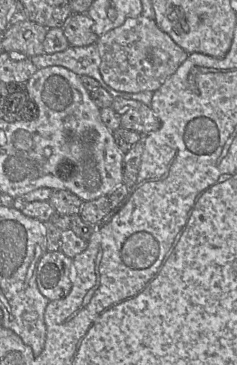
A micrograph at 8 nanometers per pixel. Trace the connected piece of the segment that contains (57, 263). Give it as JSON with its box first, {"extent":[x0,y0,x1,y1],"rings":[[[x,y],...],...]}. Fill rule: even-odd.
{"extent":[36,250,73,301],"rings":[[[61,250],[47,251],[38,262],[36,281],[40,293],[50,301],[67,296],[73,284],[73,259]]]}

